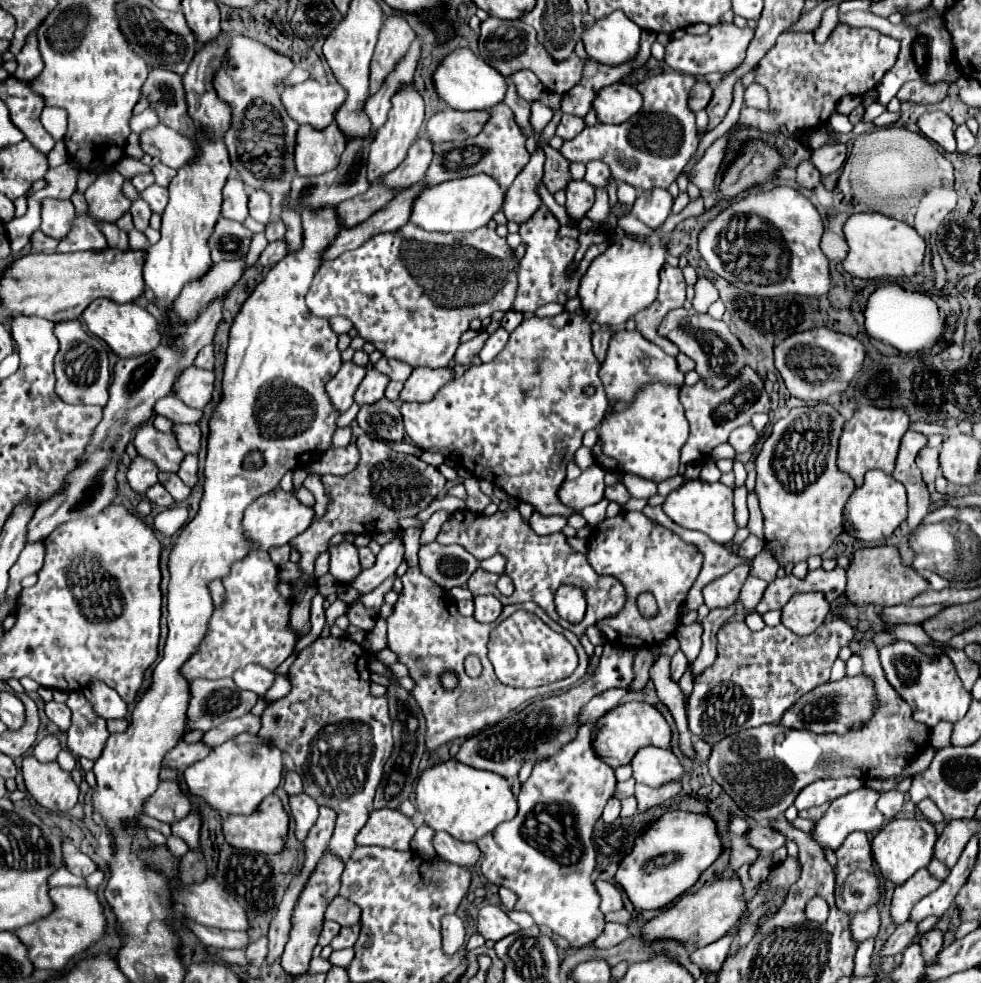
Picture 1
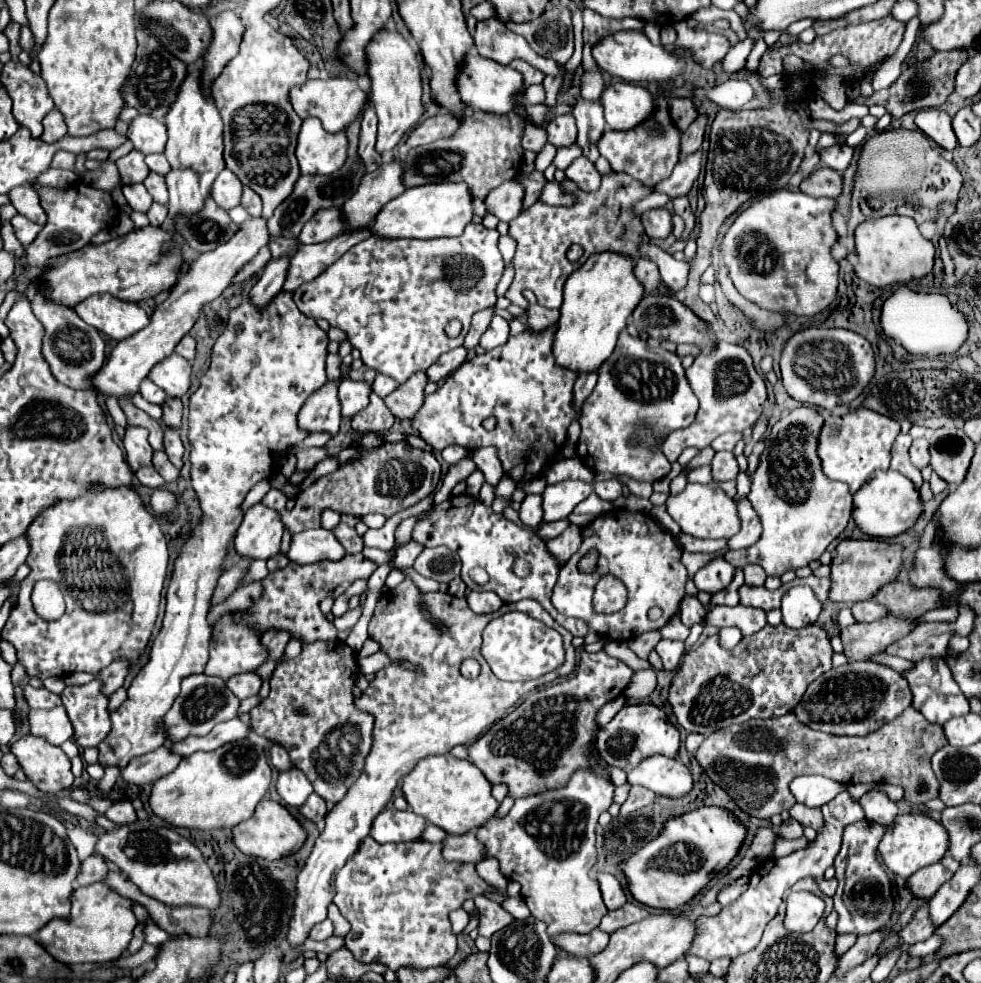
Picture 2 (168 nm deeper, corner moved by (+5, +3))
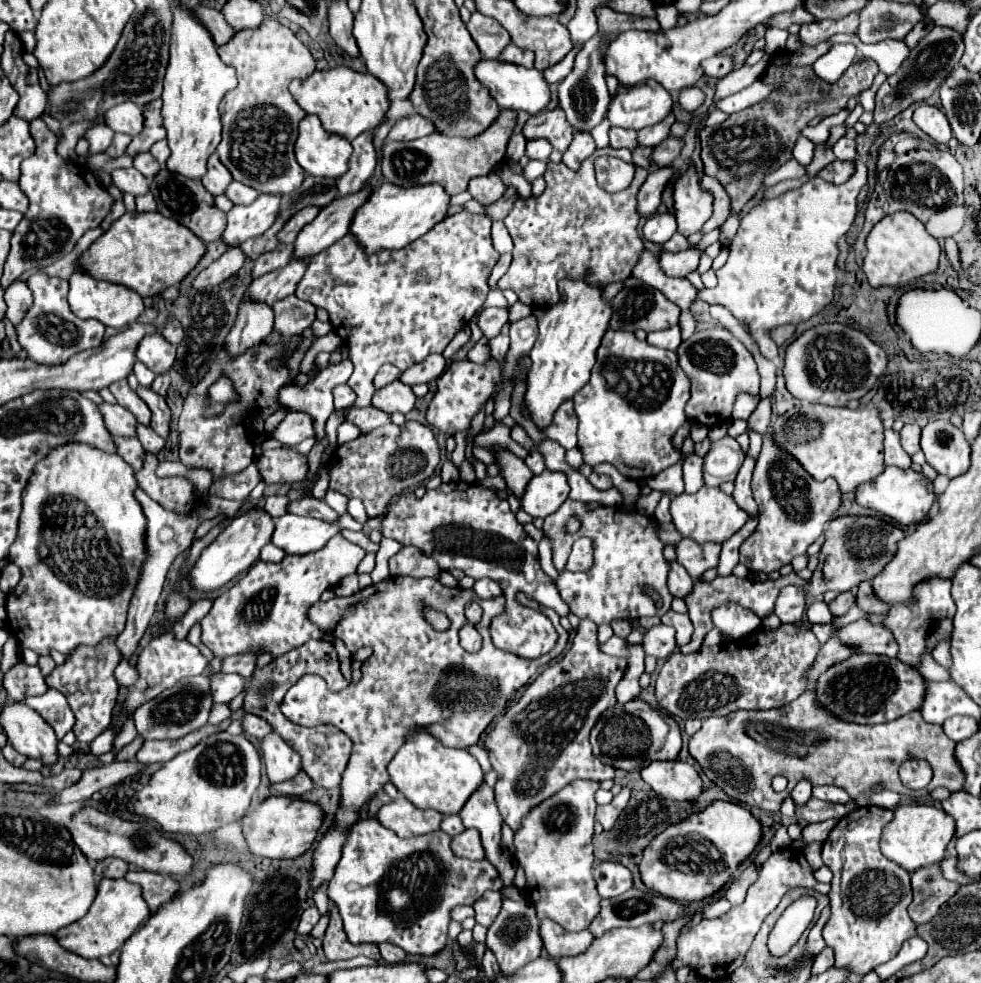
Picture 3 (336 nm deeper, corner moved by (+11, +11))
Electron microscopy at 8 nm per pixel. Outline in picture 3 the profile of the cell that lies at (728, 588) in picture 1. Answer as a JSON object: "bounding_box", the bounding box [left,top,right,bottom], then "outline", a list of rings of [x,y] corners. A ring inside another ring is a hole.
{"bounding_box":[675,539,719,579],"outline":[[[681,539],[675,547],[677,561],[687,569],[693,579],[699,579],[707,569],[719,563],[719,543],[695,543],[693,539]]]}

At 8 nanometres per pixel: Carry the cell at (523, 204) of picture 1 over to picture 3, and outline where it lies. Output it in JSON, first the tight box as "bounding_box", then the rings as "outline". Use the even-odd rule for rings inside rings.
{"bounding_box":[467,173,505,205],"outline":[[[497,173],[493,175],[483,175],[481,179],[471,179],[467,191],[471,193],[473,199],[477,199],[483,205],[495,203],[503,193],[505,193],[505,183]]]}

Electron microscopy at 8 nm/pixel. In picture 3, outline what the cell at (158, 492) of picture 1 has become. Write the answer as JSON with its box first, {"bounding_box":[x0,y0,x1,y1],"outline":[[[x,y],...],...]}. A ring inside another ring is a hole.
{"bounding_box":[115,439,145,471],"outline":[[[115,439],[117,443],[117,455],[121,455],[135,471],[143,467],[145,451],[137,439]]]}

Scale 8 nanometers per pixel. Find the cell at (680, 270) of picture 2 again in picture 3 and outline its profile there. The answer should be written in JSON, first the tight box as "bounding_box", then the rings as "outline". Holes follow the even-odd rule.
{"bounding_box":[699,159,867,361],"outline":[[[855,159],[855,171],[851,179],[839,187],[825,183],[823,179],[811,179],[803,187],[787,191],[779,197],[765,199],[751,207],[751,211],[741,219],[737,235],[729,245],[729,259],[717,271],[717,287],[701,289],[699,299],[707,303],[725,305],[737,319],[749,323],[751,335],[759,345],[759,351],[765,359],[773,361],[777,357],[777,347],[769,337],[769,329],[785,323],[807,321],[817,315],[825,305],[833,301],[833,289],[837,281],[835,261],[837,261],[837,241],[847,233],[857,211],[857,195],[867,183],[867,167],[861,159]]]}

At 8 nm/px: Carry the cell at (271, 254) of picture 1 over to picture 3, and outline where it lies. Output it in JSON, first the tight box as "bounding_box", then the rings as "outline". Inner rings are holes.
{"bounding_box":[193,247,245,287],"outline":[[[239,247],[227,249],[217,261],[213,261],[205,271],[197,275],[193,281],[193,287],[207,287],[207,285],[219,285],[231,275],[235,275],[245,265],[245,253]]]}

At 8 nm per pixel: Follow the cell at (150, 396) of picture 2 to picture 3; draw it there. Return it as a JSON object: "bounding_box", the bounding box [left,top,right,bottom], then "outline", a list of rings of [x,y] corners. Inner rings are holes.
{"bounding_box":[135,363,155,387],"outline":[[[135,363],[135,377],[137,377],[137,381],[139,381],[139,385],[141,387],[151,387],[151,383],[153,383],[153,379],[155,379],[155,373],[153,371],[149,371],[143,363]]]}

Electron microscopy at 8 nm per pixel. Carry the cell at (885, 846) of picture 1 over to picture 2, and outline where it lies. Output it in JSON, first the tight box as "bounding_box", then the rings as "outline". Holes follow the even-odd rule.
{"bounding_box":[879,815,949,879],"outline":[[[897,815],[893,825],[887,827],[887,833],[879,843],[879,855],[883,863],[891,873],[903,879],[909,879],[921,867],[939,863],[947,849],[949,849],[947,829],[929,815]]]}

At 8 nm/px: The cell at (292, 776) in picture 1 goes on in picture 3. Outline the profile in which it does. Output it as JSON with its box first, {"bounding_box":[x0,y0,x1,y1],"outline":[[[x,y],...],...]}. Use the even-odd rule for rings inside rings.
{"bounding_box":[243,713,271,741],"outline":[[[245,713],[243,715],[243,731],[245,731],[245,735],[255,737],[255,739],[261,741],[261,739],[265,739],[271,733],[271,727],[269,727],[269,723],[261,721],[261,717]]]}

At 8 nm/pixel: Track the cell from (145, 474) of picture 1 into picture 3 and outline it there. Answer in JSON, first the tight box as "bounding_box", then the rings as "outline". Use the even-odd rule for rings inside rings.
{"bounding_box":[99,403,137,437],"outline":[[[101,403],[99,411],[103,413],[105,425],[115,437],[135,437],[137,435],[137,419],[131,411],[123,409],[121,405]]]}

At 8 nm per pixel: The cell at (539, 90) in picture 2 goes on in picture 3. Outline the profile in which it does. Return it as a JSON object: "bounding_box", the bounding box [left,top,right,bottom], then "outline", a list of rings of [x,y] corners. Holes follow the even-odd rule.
{"bounding_box":[543,43,583,85],"outline":[[[577,43],[577,47],[573,47],[573,49],[565,55],[565,59],[563,59],[563,61],[559,61],[557,65],[553,65],[553,67],[545,69],[545,71],[543,71],[545,81],[549,81],[549,85],[563,81],[563,79],[567,77],[567,71],[571,71],[571,69],[573,69],[575,57],[577,57],[577,53],[579,53],[581,49],[583,49],[583,43]]]}

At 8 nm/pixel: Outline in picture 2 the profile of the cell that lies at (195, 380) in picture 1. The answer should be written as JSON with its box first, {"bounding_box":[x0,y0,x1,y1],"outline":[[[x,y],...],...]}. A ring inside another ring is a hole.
{"bounding_box":[147,353,191,397],"outline":[[[173,353],[167,359],[163,359],[163,363],[157,363],[147,377],[155,385],[159,385],[169,397],[181,397],[189,389],[189,375],[191,363],[181,355]]]}

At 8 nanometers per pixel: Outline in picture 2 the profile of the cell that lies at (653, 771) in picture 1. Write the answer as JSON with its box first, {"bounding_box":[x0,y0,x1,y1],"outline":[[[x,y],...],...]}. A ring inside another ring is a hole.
{"bounding_box":[629,755,693,799],"outline":[[[653,755],[629,773],[629,783],[647,787],[661,797],[681,799],[693,789],[693,775],[677,759]]]}

